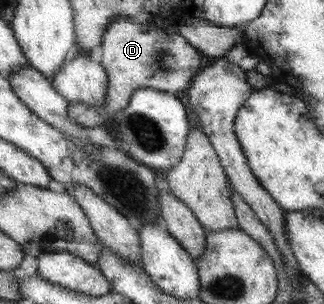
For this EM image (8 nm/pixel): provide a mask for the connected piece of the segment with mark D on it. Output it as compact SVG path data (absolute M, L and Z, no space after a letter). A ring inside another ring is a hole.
M120 18L112 22L104 32L103 59L101 65L107 75L107 102L104 108L96 110L84 104L69 106L68 112L72 120L83 124L85 128L103 126L107 120L128 107L133 94L139 89L154 88L161 92L177 92L189 86L193 76L201 68L201 56L193 48L193 44L185 40L180 32L165 31L153 27L150 23L137 24L128 18Z

